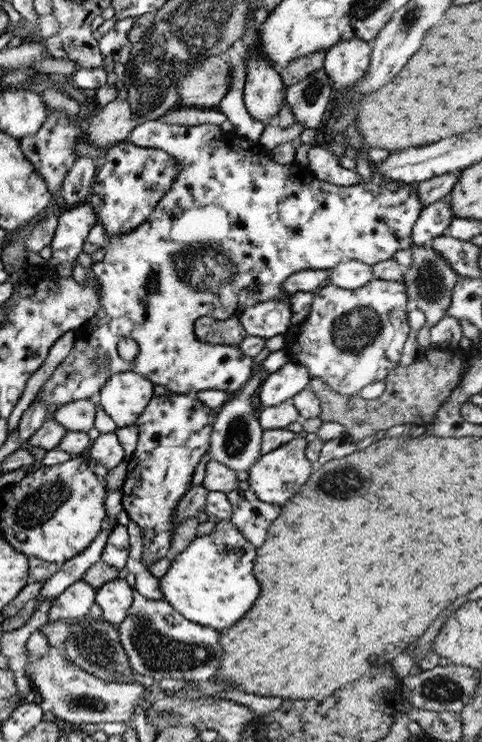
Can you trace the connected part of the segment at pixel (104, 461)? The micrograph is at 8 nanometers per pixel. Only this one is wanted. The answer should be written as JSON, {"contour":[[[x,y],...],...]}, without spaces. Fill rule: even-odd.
{"contour":[[[115,432],[93,434],[92,447],[84,455],[92,464],[102,464],[108,471],[120,465],[120,462],[126,458]]]}

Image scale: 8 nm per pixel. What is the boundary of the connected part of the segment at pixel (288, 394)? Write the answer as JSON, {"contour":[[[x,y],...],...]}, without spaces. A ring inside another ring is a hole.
{"contour":[[[289,360],[262,382],[258,398],[263,407],[278,405],[306,389],[310,379],[307,366]]]}

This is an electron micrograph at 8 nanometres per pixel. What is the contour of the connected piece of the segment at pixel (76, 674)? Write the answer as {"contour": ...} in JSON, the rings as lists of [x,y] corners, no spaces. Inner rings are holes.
{"contour":[[[54,645],[50,646],[48,654],[40,660],[27,650],[27,663],[25,674],[30,680],[33,690],[38,693],[38,698],[52,704],[54,720],[65,721],[68,726],[76,724],[99,722],[126,722],[133,720],[136,708],[140,702],[145,701],[148,690],[144,685],[134,683],[117,683],[106,681],[80,669],[62,658],[60,650]]]}

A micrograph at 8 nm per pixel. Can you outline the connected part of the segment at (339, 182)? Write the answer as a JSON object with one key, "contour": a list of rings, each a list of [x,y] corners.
{"contour":[[[312,146],[306,156],[308,157],[308,168],[318,180],[336,186],[354,186],[363,183],[360,174],[342,167],[336,155],[322,147]]]}

